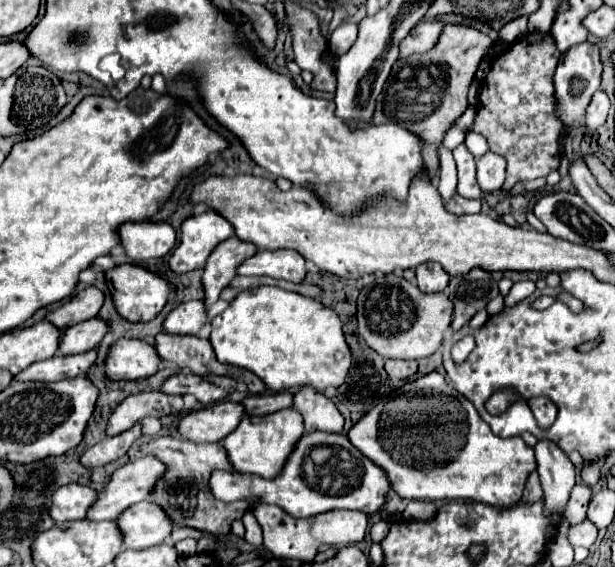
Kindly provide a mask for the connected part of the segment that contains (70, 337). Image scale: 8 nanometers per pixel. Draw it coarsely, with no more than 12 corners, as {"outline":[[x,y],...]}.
{"outline":[[97,317],[61,331],[59,353],[95,349],[107,323]]}

